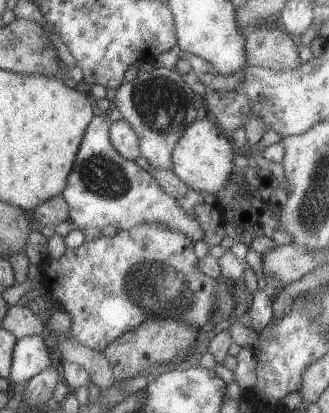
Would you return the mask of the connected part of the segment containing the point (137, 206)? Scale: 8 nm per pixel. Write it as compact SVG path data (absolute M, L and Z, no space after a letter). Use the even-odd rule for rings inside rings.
M106 114L94 116L82 143L74 167L68 176L68 185L62 192L74 227L85 231L88 228L104 229L114 226L116 230L129 230L142 222L158 222L170 230L178 230L192 242L204 241L204 232L198 220L194 220L160 188L149 171L143 170L134 161L120 156L110 142L110 124Z

